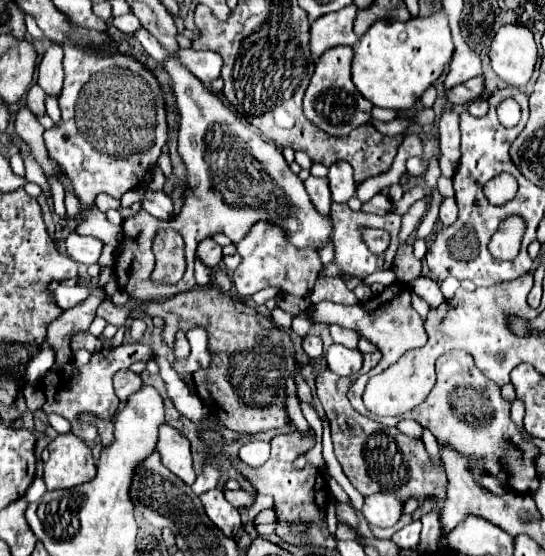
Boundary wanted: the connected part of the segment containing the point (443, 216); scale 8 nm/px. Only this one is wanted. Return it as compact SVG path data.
M446 198L444 204L442 204L442 208L440 208L440 220L442 220L442 224L444 224L444 226L452 224L452 222L456 220L456 216L458 216L456 200L454 200L454 198Z

